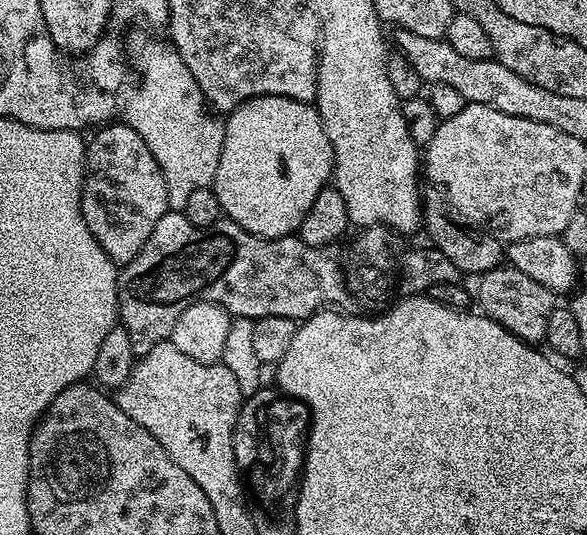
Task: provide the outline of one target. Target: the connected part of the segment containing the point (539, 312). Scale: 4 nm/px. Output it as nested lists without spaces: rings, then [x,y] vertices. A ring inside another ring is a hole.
[[[508,263],[482,274],[478,281],[477,305],[480,305],[478,308],[482,316],[495,321],[509,330],[514,337],[519,337],[528,343],[539,343],[546,338],[549,315],[553,315],[553,311],[557,308],[556,294],[552,293],[549,287],[542,286],[541,283]]]

